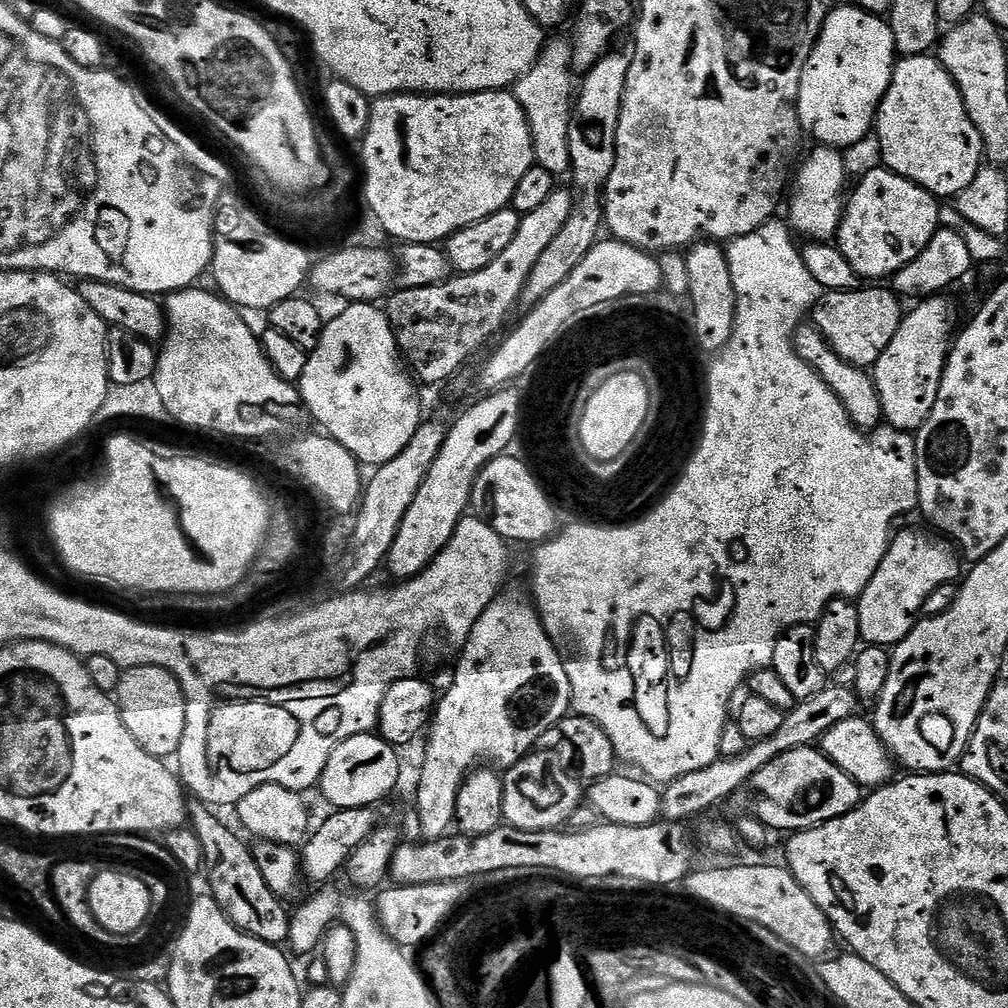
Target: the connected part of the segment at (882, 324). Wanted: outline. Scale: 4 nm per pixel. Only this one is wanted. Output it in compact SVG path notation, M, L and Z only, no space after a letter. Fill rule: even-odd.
M857 286L851 292L825 291L812 309L810 320L843 360L868 370L882 358L882 350L890 346L890 338L898 334L898 326L906 312L900 309L901 297L891 287L864 287L868 288Z

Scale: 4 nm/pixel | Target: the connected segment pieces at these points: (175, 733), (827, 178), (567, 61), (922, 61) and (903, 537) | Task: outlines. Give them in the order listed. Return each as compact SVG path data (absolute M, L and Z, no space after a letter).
M145 664L129 668L120 677L114 699L122 714L122 722L126 722L126 730L134 734L138 746L142 746L146 754L169 758L179 753L186 730L186 702L184 691L171 672Z
M818 146L814 150L808 158L805 157L795 173L788 200L788 203L790 202L788 222L795 233L800 232L808 237L806 239L809 241L829 243L839 233L846 207L846 164L839 149Z
M567 39L564 40L549 41L540 52L534 66L512 88L512 93L518 98L531 128L535 163L555 176L569 173L572 166L569 126L572 124L576 94L572 76L574 48Z
M935 55L906 56L896 61L892 81L876 111L874 140L880 143L883 167L897 172L902 178L913 180L920 188L937 198L955 198L966 186L970 186L985 159L984 140L978 134L974 122L968 117L962 94L954 78L944 69Z
M900 530L891 537L874 578L870 578L866 590L858 597L860 639L865 645L895 646L905 640L916 627L926 600L939 587L961 579L961 557L947 539L931 531L912 531Z

